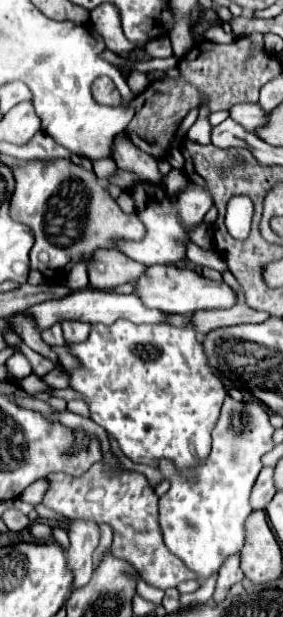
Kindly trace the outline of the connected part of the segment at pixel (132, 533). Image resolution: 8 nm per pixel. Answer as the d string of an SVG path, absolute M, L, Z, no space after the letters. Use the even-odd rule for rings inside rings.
M95 463L85 475L73 477L67 473L51 473L45 477L49 487L43 497L43 505L67 519L93 519L113 527L113 555L129 561L143 577L145 583L157 589L171 589L183 581L197 579L177 555L171 555L163 543L159 519L157 519L157 495L149 487L141 473L121 473L109 477L101 463Z

